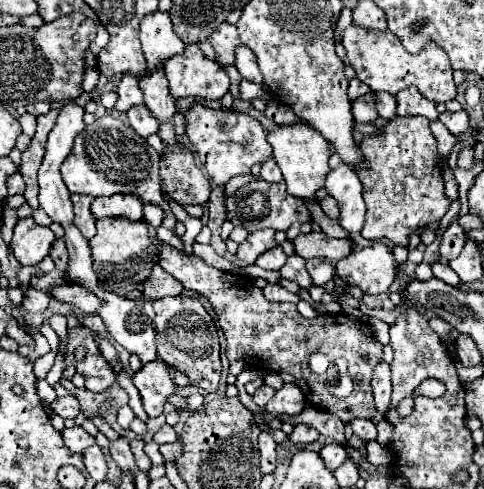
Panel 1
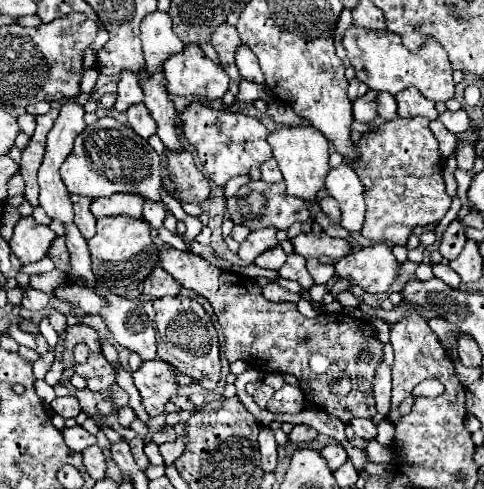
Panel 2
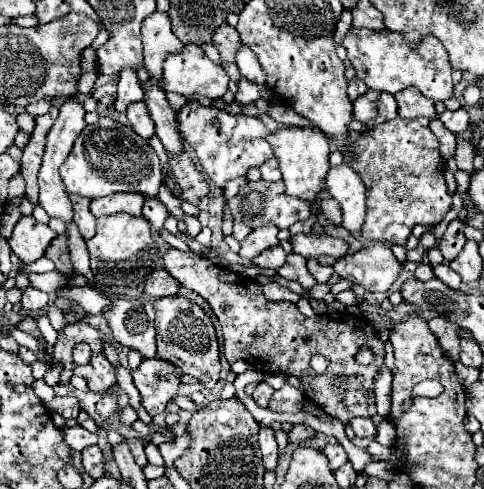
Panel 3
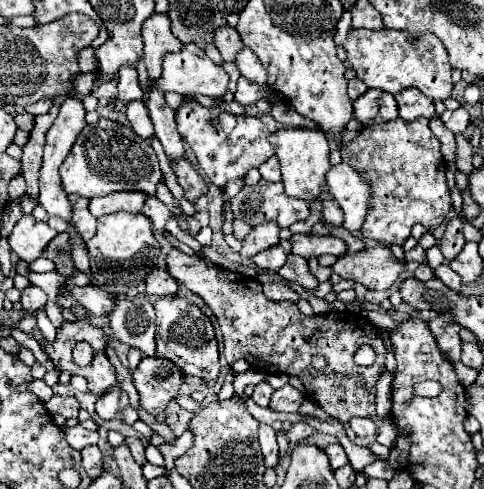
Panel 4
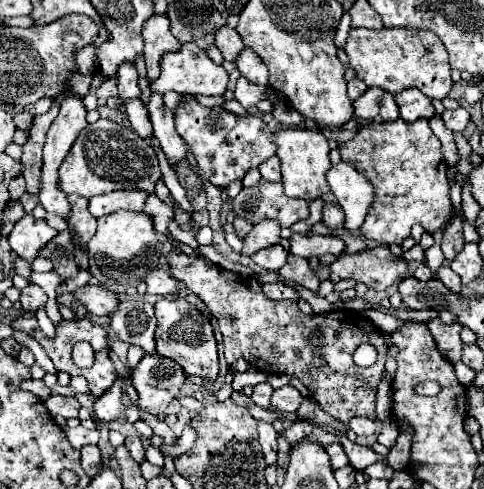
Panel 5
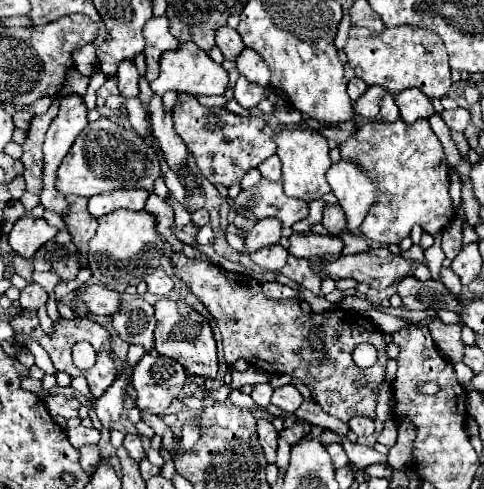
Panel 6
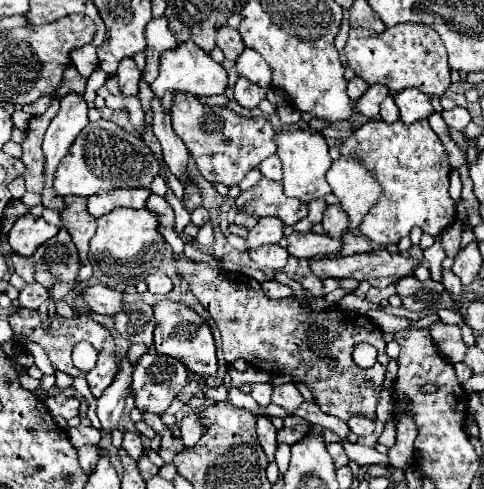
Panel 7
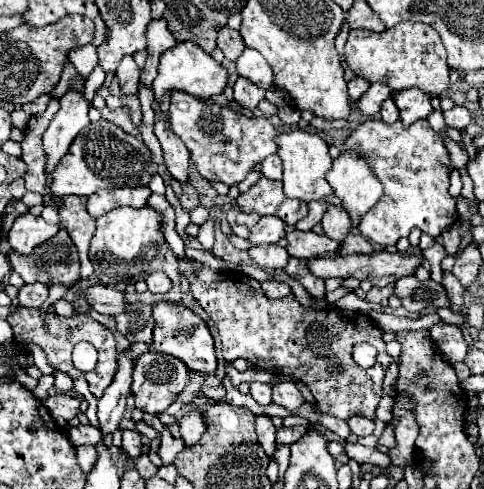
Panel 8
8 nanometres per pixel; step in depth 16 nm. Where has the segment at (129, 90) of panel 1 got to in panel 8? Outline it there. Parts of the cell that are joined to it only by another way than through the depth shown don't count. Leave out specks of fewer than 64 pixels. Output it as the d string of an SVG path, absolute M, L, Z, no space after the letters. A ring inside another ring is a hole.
M126 56L118 70L116 70L116 76L118 76L118 82L120 82L120 88L126 96L132 96L132 94L138 94L138 80L140 80L140 70L134 62L132 56Z

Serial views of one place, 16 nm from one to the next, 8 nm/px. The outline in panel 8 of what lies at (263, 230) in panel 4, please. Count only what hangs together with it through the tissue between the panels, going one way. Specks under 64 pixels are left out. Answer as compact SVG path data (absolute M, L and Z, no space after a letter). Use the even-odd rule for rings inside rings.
M262 216L258 224L250 230L250 236L248 236L250 248L260 246L260 244L276 244L280 238L284 238L284 228L286 224L280 218Z

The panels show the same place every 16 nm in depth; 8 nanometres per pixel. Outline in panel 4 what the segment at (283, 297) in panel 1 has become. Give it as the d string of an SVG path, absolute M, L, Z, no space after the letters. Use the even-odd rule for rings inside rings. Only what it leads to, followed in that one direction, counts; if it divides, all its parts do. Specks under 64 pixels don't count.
M264 284L264 296L268 300L274 300L274 302L280 302L280 300L290 300L290 302L298 302L298 294L292 292L288 286L282 286L282 284Z

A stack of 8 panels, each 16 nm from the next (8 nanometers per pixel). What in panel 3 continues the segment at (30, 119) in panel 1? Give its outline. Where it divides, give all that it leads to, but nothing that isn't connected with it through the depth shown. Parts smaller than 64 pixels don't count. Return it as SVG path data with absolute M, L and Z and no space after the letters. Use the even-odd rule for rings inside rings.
M27 112L16 117L16 122L19 128L31 135L35 127L35 117Z

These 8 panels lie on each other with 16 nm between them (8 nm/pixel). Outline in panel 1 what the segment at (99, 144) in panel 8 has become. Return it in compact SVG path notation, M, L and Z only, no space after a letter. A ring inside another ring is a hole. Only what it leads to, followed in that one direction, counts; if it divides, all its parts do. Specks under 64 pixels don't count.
M100 116L94 124L86 126L74 140L68 158L62 162L62 178L70 192L92 194L92 196L112 196L112 194L134 194L144 200L144 204L156 204L164 210L162 226L172 230L176 216L160 192L158 178L160 154L138 136L126 122L114 116Z

